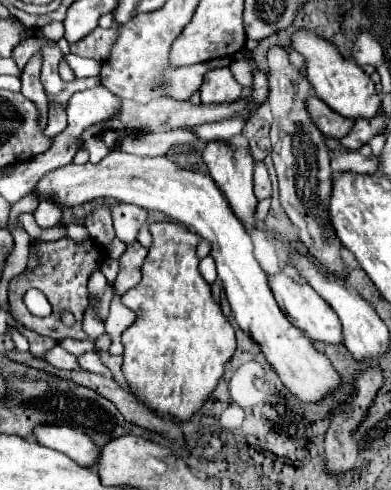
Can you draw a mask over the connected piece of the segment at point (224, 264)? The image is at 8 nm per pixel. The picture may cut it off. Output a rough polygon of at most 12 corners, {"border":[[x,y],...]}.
{"border":[[111,150],[39,180],[61,208],[115,198],[213,246],[239,328],[303,404],[341,376],[277,306],[211,176]]}

